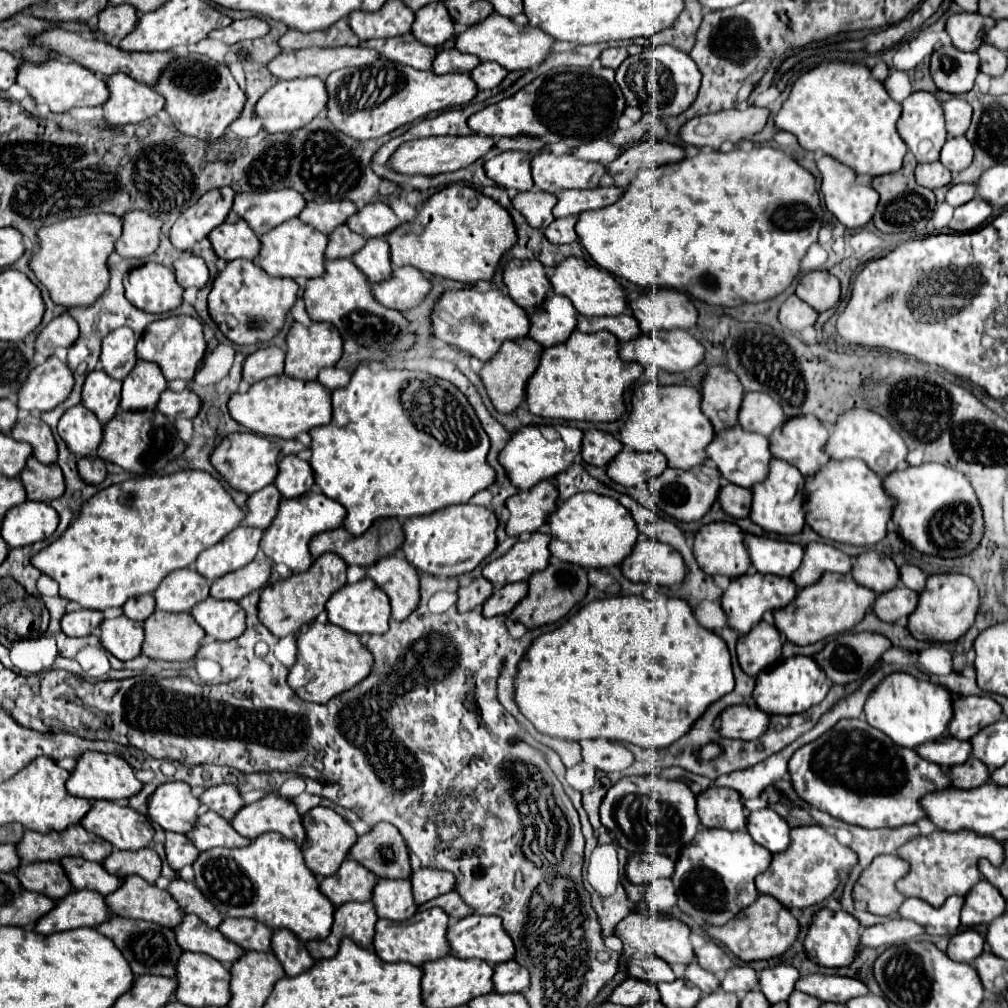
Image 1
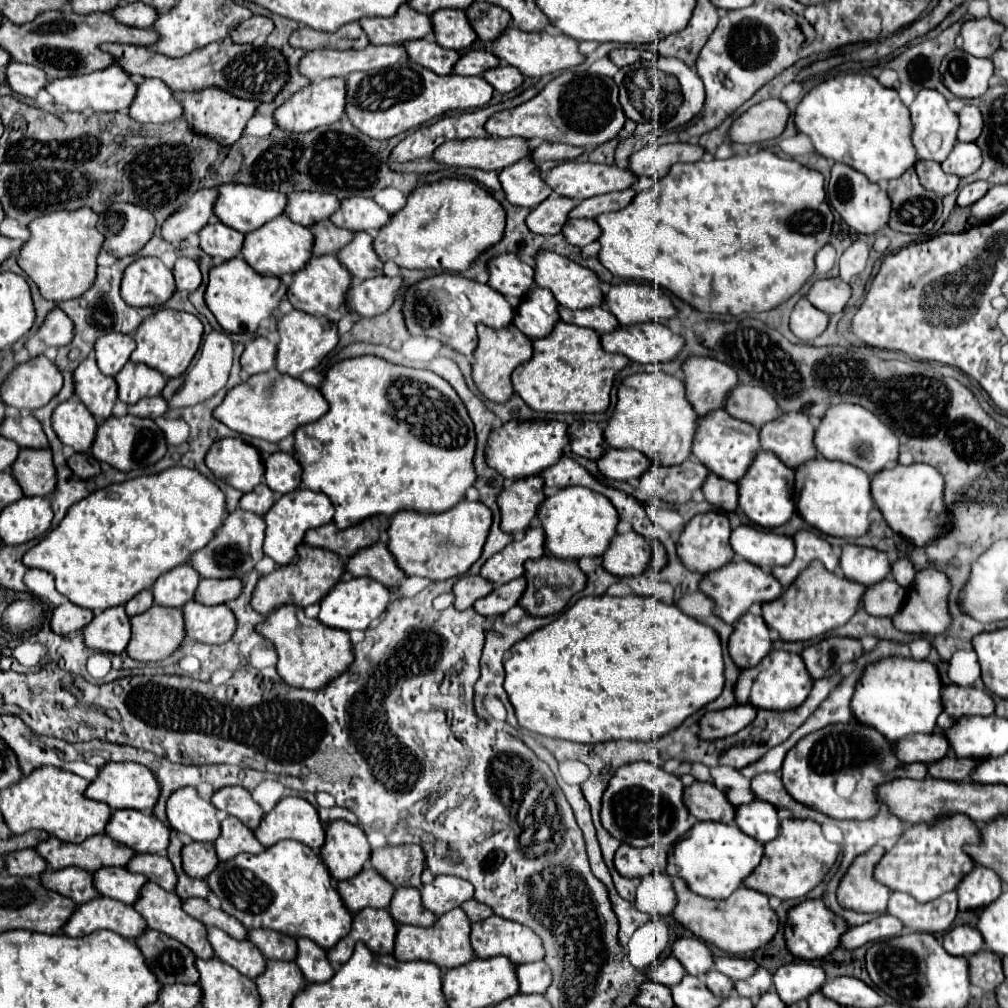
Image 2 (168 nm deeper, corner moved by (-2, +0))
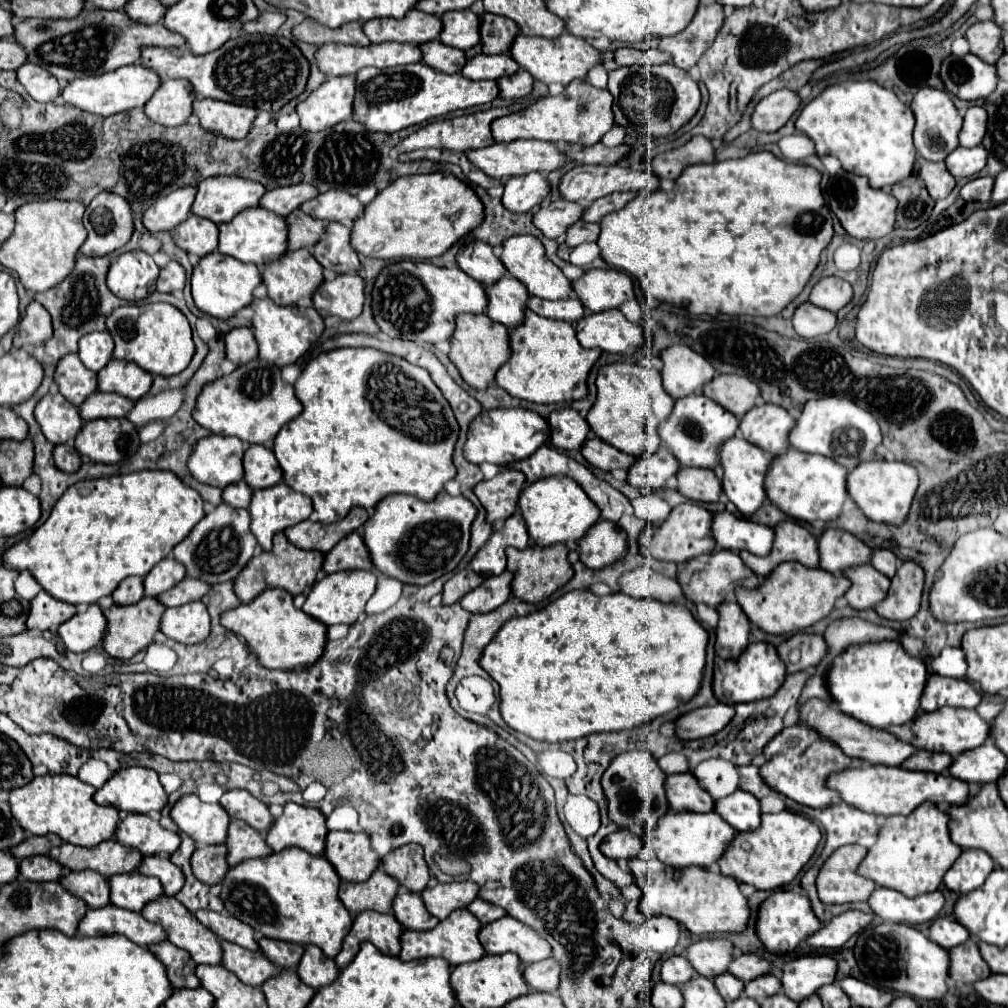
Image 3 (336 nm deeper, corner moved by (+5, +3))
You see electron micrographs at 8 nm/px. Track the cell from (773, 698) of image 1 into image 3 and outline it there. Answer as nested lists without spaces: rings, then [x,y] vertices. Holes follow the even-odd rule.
[[[751,642],[747,650],[743,650],[737,658],[721,660],[715,658],[713,668],[713,694],[723,704],[739,704],[739,702],[755,702],[759,698],[767,698],[779,690],[785,678],[785,666],[775,652],[773,644],[767,642]]]

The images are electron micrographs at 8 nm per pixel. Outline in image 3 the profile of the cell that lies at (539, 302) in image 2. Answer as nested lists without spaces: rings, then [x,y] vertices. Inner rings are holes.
[[[505,274],[501,276],[493,286],[485,288],[487,292],[487,314],[507,326],[507,328],[515,328],[523,322],[523,312],[525,312],[525,304],[527,304],[527,290],[523,284],[517,282],[517,278]]]

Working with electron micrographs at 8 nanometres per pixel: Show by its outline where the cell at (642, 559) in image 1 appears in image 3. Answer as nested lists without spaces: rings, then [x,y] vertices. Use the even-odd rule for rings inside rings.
[[[595,522],[587,534],[577,540],[577,554],[579,560],[587,568],[599,568],[609,566],[611,562],[619,560],[623,556],[623,550],[627,550],[627,534],[619,530],[613,522]]]

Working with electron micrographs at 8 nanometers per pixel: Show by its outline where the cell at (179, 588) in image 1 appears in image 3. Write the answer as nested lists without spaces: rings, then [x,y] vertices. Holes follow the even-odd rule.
[[[171,556],[163,558],[147,576],[145,576],[145,596],[159,596],[163,590],[169,590],[185,578],[185,568]]]

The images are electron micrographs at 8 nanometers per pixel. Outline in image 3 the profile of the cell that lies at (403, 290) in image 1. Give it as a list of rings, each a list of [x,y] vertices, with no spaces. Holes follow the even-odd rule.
[[[337,274],[331,280],[323,280],[313,294],[313,306],[321,316],[339,316],[341,320],[353,320],[361,314],[363,306],[363,280],[357,274]]]

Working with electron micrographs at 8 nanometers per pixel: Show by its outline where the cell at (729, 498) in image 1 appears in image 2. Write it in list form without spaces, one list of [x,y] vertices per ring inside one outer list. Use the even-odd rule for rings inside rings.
[[[710,473],[706,485],[702,485],[706,501],[722,511],[736,511],[738,509],[738,485],[726,481],[714,473]]]

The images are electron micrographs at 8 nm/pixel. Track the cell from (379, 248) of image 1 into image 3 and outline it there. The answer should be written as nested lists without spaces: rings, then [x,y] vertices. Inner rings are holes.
[[[327,222],[323,238],[313,246],[313,258],[327,270],[337,274],[357,272],[361,266],[359,256],[349,244],[351,228],[339,222]]]

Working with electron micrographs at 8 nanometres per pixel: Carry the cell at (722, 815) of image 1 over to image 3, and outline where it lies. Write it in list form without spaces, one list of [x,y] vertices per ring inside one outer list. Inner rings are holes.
[[[691,772],[671,774],[665,778],[665,794],[671,810],[691,810],[691,812],[711,812],[713,798],[703,790]]]

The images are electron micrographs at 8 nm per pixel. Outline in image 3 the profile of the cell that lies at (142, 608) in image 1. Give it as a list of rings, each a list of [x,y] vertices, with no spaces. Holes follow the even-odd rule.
[[[127,576],[111,596],[113,596],[115,604],[119,604],[119,606],[129,606],[129,604],[139,602],[143,598],[143,578]]]

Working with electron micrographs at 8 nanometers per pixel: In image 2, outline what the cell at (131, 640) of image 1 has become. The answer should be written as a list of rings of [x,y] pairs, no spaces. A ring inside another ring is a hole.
[[[110,607],[98,613],[84,629],[84,641],[94,651],[124,653],[132,639],[130,617],[124,607]]]

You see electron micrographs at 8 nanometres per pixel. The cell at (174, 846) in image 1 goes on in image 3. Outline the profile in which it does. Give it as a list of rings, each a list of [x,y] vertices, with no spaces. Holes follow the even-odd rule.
[[[219,844],[219,846],[197,848],[191,858],[191,866],[193,866],[193,874],[197,880],[205,882],[207,886],[221,884],[229,870],[227,846]]]

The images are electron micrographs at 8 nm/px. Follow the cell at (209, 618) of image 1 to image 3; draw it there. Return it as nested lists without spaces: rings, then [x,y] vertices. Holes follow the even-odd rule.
[[[201,600],[183,604],[177,608],[165,608],[159,630],[167,638],[181,644],[203,642],[211,632],[207,608],[203,606]]]

